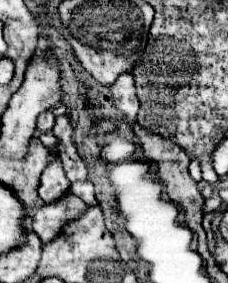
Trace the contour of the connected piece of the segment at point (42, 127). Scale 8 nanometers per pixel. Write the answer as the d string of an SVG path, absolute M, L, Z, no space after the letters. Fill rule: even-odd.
M48 110L48 112L42 112L42 114L38 116L38 126L36 126L38 134L50 132L50 130L52 130L52 126L54 126L54 114L52 114L50 110Z

